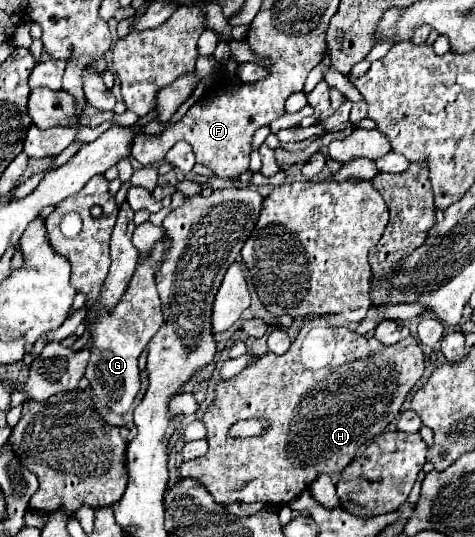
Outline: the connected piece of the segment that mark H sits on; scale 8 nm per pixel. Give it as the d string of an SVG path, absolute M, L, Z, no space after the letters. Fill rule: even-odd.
M306 325L300 329L296 341L292 341L290 349L284 353L284 355L274 355L274 353L266 353L262 357L256 357L240 375L228 379L228 381L222 381L216 389L216 401L212 403L212 407L204 413L204 425L208 429L208 443L210 443L210 449L204 457L198 457L198 459L192 459L188 463L182 463L180 465L180 475L182 477L190 477L190 479L196 479L200 481L208 493L214 497L214 501L218 501L220 505L232 505L232 503L266 503L266 505L286 505L290 503L294 497L298 497L304 489L310 487L310 483L320 475L320 473L340 473L356 455L356 451L366 443L370 441L372 437L380 435L400 413L400 407L406 399L406 395L410 393L410 389L416 385L416 381L422 377L424 373L424 353L420 349L420 343L414 339L414 337L406 337L402 341L398 341L396 345L384 345L382 341L378 339L366 339L364 335L358 335L358 333L352 333L350 329L346 327L326 327L326 325ZM254 417L262 417L262 419L268 419L272 423L272 427L268 429L266 435L260 435L260 437L250 437L250 439L232 439L228 435L230 427L236 423L236 421L242 421L242 419L254 419Z

